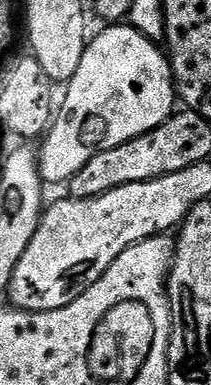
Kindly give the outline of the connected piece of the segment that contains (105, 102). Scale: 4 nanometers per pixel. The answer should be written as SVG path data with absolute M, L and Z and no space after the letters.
M107 25L104 27L107 28L95 40L92 38L88 42L85 53L81 57L81 65L77 65L77 73L73 73L71 82L66 84L65 91L67 91L67 96L63 99L63 108L60 111L58 108L57 114L54 116L51 126L48 127L46 135L42 136L41 144L43 143L43 148L38 148L37 154L39 156L39 173L43 176L44 184L66 184L77 172L85 169L85 165L89 165L89 161L94 155L113 149L117 145L125 145L129 141L133 141L137 137L157 129L165 120L171 118L176 110L177 92L175 89L175 77L171 74L171 60L165 54L164 48L160 44L154 43L152 39L147 39L141 33L137 33L137 29L130 25Z

